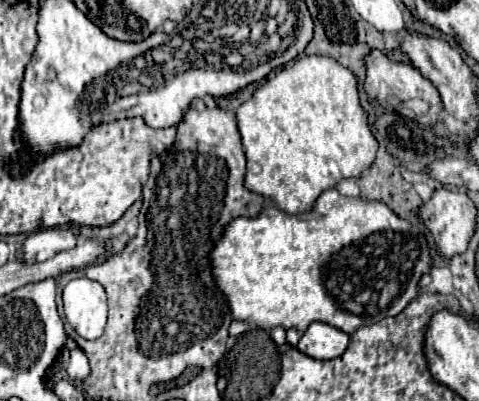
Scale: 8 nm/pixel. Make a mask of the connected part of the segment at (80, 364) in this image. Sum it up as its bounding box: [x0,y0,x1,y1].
[66,349,90,381]

